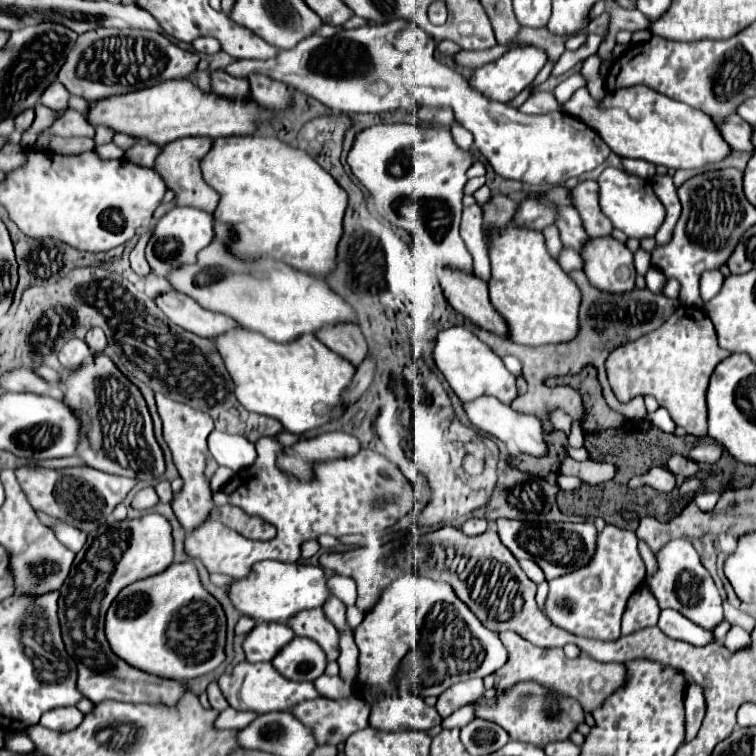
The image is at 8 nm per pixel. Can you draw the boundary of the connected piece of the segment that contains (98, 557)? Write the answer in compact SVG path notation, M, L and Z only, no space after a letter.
M147 513L139 519L125 519L113 525L101 525L91 531L87 543L77 553L69 579L59 591L59 621L65 647L79 669L77 687L95 705L107 699L127 703L147 703L175 707L187 685L177 679L149 675L117 657L105 637L105 613L117 593L133 581L157 575L173 563L173 537L169 521L159 513Z

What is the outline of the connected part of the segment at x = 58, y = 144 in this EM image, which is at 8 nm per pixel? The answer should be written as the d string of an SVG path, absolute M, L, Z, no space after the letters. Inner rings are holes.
M57 137L49 145L53 153L61 153L61 155L79 155L85 151L93 151L93 147L95 147L95 141L91 137L69 137L69 139Z

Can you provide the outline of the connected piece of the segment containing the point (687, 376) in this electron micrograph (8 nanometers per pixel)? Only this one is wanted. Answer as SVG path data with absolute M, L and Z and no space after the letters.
M681 305L681 313L675 313L669 321L665 321L657 331L629 343L617 347L609 359L607 359L607 375L609 383L617 395L619 401L629 401L637 395L653 395L661 407L665 407L675 421L675 425L683 427L689 435L701 439L707 435L707 387L709 387L709 377L715 369L715 365L725 359L729 351L721 349L717 343L717 333L711 323L711 319L705 315L705 311L697 307L685 307Z

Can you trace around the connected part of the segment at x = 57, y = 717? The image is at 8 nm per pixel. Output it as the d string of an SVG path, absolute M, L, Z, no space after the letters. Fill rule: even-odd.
M61 707L57 711L47 711L43 717L41 717L41 725L51 729L51 731L59 731L59 733L67 733L67 731L73 731L81 725L83 721L83 713L77 709L77 707Z

